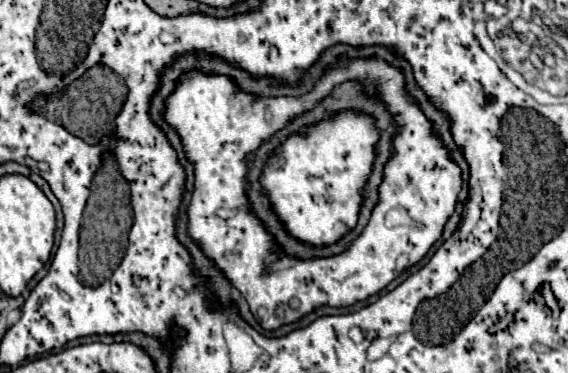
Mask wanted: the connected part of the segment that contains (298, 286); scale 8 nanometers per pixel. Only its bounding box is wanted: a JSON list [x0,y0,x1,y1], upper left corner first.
[164,60,462,330]

